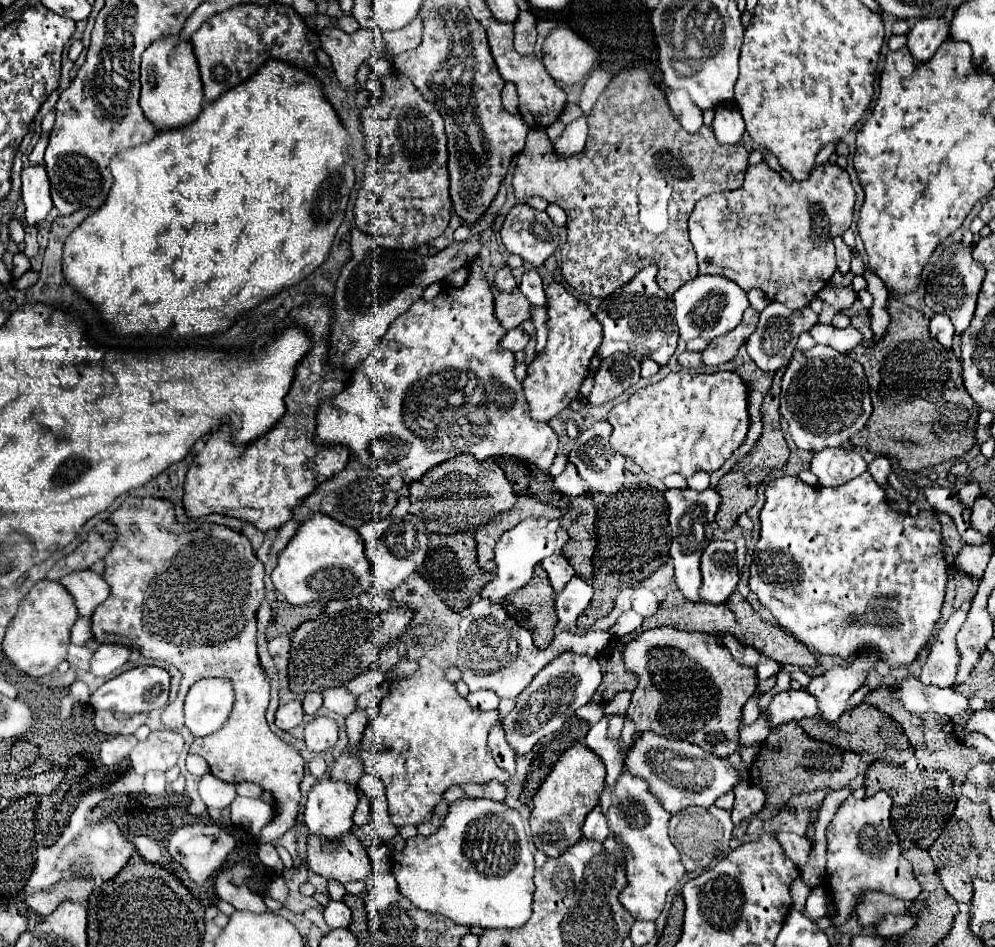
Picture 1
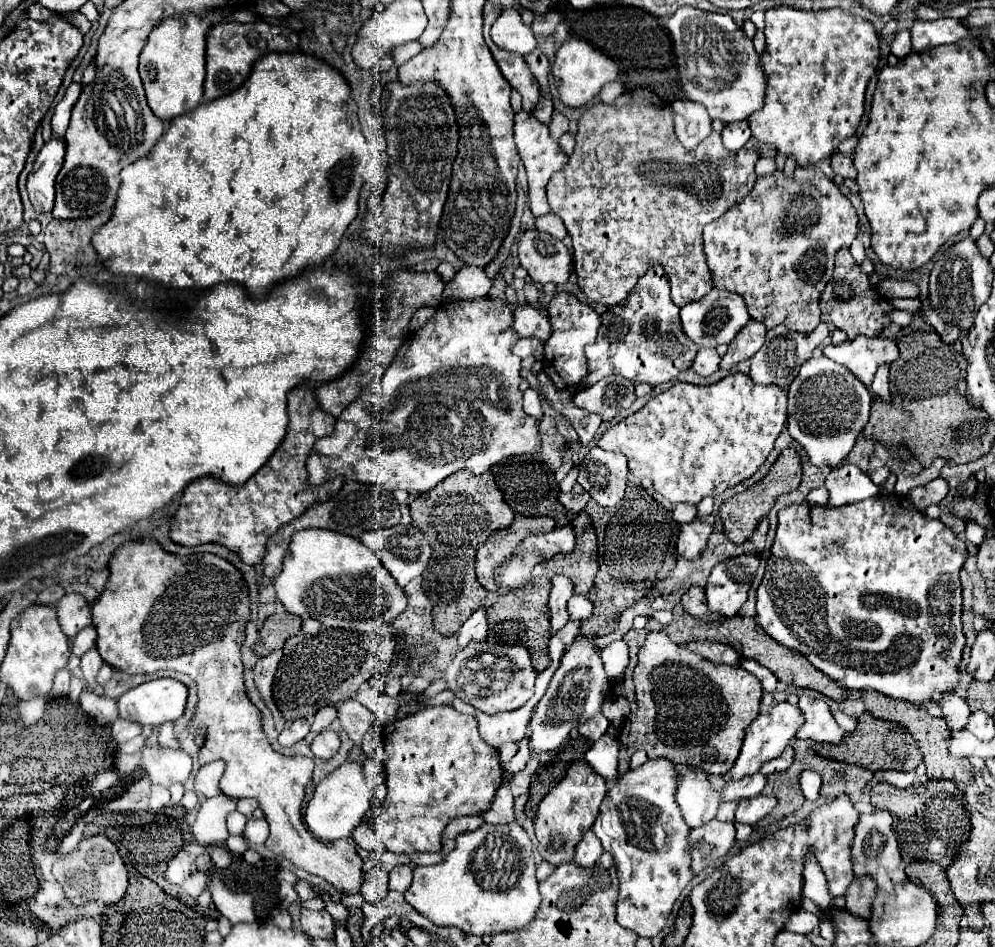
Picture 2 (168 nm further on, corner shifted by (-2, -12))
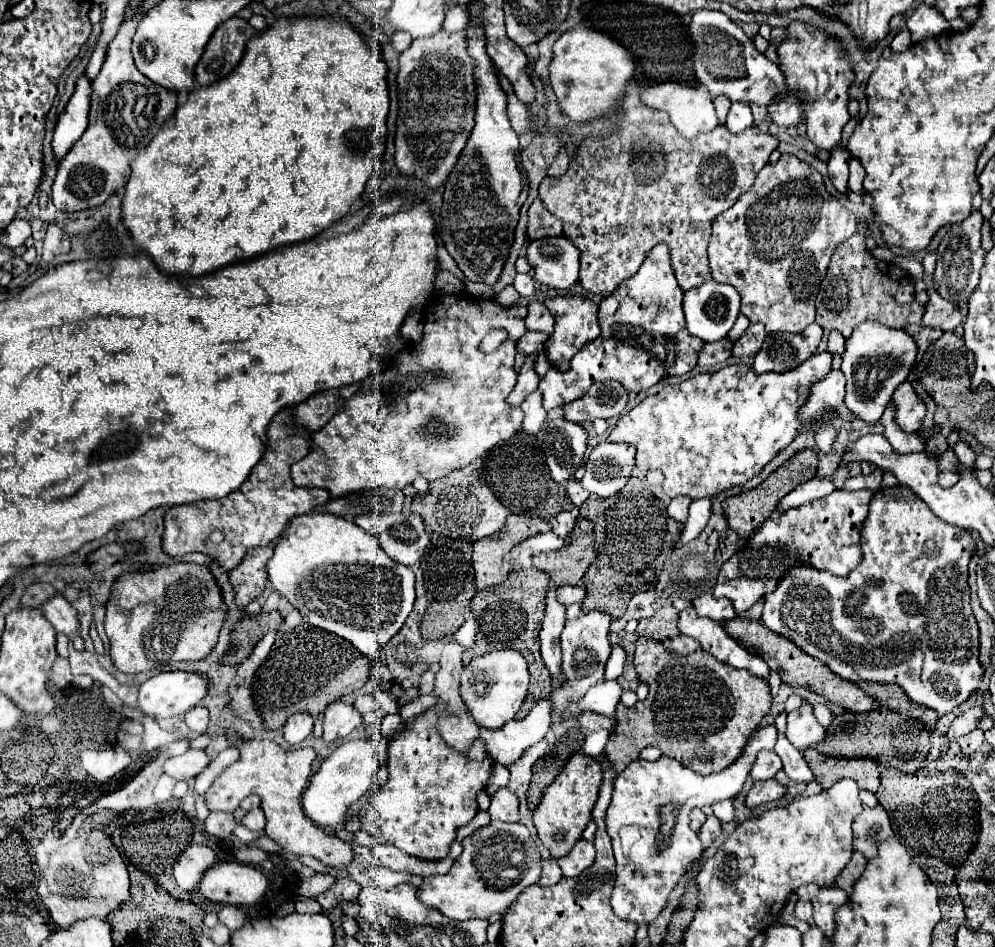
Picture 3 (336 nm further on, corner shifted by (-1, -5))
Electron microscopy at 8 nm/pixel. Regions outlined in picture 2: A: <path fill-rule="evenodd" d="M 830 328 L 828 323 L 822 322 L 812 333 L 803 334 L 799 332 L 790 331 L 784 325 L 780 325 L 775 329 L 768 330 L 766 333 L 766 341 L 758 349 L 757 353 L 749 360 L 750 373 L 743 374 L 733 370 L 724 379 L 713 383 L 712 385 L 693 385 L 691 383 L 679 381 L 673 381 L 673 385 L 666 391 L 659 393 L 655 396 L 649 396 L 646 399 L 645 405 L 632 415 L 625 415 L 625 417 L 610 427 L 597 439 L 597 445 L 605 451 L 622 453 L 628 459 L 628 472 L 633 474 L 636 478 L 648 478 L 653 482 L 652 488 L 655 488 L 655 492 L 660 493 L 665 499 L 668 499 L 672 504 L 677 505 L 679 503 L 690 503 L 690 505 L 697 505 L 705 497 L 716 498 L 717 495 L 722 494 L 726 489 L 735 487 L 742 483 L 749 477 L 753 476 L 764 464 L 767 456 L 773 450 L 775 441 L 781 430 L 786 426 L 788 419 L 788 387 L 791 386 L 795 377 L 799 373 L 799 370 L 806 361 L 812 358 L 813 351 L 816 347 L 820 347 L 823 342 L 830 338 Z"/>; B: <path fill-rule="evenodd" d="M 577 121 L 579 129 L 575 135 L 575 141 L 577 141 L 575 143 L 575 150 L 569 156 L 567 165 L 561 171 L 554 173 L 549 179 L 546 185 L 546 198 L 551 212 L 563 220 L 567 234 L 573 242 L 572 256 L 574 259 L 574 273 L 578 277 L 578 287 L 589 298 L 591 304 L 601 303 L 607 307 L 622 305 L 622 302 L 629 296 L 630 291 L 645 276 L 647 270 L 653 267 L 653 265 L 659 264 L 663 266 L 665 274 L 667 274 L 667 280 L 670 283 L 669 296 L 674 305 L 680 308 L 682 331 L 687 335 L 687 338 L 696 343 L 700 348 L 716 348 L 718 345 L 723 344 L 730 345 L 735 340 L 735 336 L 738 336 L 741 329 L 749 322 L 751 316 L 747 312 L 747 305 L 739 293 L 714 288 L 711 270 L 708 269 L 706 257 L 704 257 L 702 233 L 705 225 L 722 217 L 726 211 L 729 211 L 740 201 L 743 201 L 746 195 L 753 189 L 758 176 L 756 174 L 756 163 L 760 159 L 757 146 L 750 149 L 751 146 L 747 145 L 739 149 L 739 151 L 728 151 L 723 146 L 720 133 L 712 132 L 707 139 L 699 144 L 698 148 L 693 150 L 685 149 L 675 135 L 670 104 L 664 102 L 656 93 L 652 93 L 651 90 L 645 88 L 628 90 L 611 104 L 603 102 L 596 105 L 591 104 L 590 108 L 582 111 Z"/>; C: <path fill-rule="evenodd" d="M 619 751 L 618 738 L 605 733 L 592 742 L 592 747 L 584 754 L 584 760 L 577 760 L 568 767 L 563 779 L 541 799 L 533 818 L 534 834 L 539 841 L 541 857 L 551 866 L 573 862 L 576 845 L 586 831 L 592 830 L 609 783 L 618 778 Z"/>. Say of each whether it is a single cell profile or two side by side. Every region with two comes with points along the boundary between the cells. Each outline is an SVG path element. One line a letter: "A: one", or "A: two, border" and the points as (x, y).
A: two, border (748, 373), (750, 378), (759, 384), (776, 384), (787, 388)
B: two, border (714, 288), (697, 300), (692, 300), (680, 308)
C: two, border (583, 760), (596, 772), (608, 783)

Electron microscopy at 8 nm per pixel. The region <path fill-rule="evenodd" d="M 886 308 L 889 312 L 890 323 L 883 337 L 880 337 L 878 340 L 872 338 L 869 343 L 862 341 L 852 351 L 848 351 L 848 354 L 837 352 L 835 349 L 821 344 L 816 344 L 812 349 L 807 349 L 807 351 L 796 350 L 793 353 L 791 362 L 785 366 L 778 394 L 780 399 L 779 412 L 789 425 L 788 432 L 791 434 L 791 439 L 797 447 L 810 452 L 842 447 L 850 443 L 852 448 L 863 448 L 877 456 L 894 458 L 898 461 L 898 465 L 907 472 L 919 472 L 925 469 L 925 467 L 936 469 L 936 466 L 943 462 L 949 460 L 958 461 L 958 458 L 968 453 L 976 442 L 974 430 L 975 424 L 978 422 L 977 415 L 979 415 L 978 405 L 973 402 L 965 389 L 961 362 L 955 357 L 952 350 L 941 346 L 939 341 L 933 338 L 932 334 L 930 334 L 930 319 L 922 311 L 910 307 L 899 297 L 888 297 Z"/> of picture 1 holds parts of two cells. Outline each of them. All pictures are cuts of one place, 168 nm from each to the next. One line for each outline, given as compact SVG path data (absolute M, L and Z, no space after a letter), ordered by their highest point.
M888 297L886 301L886 308L889 312L890 323L885 334L883 334L883 337L880 337L878 340L872 338L869 343L862 341L862 343L856 346L852 351L848 351L849 357L853 357L855 361L858 361L864 369L869 385L870 401L872 402L871 417L867 420L865 427L852 437L850 444L852 448L867 449L867 451L871 451L871 453L874 453L877 456L894 458L898 461L898 465L907 472L919 472L922 471L922 469L925 469L925 467L933 467L936 469L936 466L943 462L949 460L958 461L958 458L968 453L976 442L976 434L974 430L975 424L978 422L977 415L979 415L978 405L973 402L965 389L961 362L957 357L955 357L952 350L941 346L939 341L933 338L932 334L930 334L930 319L928 316L925 316L922 311L910 307L910 305L907 305L907 303L903 302L899 297Z
M816 344L807 351L796 350L793 353L791 362L785 366L778 396L779 412L789 425L788 432L792 441L800 449L810 452L842 447L851 443L852 437L865 427L872 412L869 385L861 364L853 357L849 357L849 354L837 352L821 344Z

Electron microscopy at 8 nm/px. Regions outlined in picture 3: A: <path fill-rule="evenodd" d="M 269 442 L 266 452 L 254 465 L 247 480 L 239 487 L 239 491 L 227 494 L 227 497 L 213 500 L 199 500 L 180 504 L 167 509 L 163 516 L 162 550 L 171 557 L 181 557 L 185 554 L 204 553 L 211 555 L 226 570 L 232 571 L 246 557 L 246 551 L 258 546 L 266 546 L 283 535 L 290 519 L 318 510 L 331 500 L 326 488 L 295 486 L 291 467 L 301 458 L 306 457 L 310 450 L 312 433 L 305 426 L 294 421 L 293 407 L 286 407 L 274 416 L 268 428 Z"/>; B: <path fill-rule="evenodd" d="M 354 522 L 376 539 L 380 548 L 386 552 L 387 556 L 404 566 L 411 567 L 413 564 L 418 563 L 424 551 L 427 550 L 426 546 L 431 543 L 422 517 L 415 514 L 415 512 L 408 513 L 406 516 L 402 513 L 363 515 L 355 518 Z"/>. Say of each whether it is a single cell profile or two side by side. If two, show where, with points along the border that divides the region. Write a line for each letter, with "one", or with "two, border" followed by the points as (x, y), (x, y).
A: one
B: one

